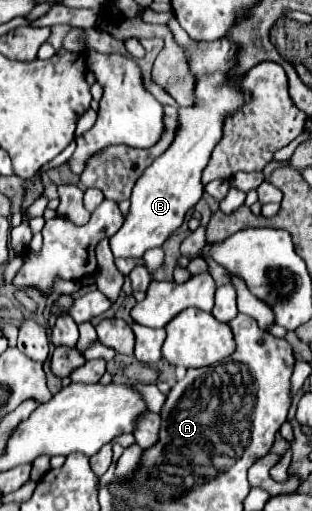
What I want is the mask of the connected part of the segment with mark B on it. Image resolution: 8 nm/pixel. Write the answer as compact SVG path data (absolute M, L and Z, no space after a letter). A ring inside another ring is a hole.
M171 19L167 23L177 39L177 43L181 47L187 49L187 53L191 55L191 71L195 73L197 77L197 87L195 87L195 99L197 99L197 105L191 107L191 109L179 109L179 131L177 131L177 137L175 141L171 143L171 147L161 155L157 157L147 169L145 173L137 179L135 187L133 187L133 193L131 193L131 207L129 207L129 213L125 217L125 223L123 227L109 239L109 245L111 245L111 251L115 257L143 257L147 249L153 249L153 247L161 247L165 243L165 239L177 229L181 227L185 215L189 209L193 209L197 205L197 201L201 199L203 195L203 183L201 183L201 171L205 169L209 157L211 157L211 151L215 147L215 143L219 143L221 139L221 125L223 125L223 119L237 111L243 103L247 103L247 93L243 93L239 87L235 87L235 79L239 77L231 77L231 79L225 79L225 75L229 73L231 67L235 67L237 63L237 47L235 43L231 43L229 39L215 39L211 43L205 43L205 41L195 41L191 39L183 29L181 25L177 23L177 19Z

